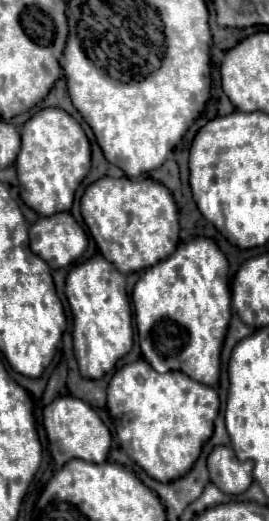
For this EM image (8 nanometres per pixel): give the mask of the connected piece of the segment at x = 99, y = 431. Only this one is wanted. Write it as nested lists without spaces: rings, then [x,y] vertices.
[[[58,396],[46,410],[44,410],[44,428],[50,442],[50,452],[56,466],[64,466],[70,458],[82,458],[86,462],[102,464],[110,452],[112,436],[100,416],[80,398],[74,396]]]

